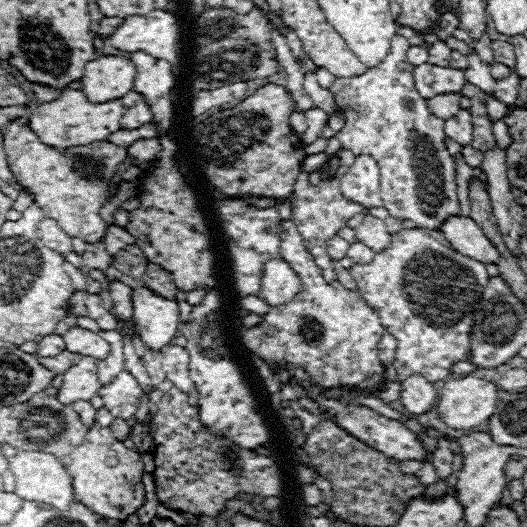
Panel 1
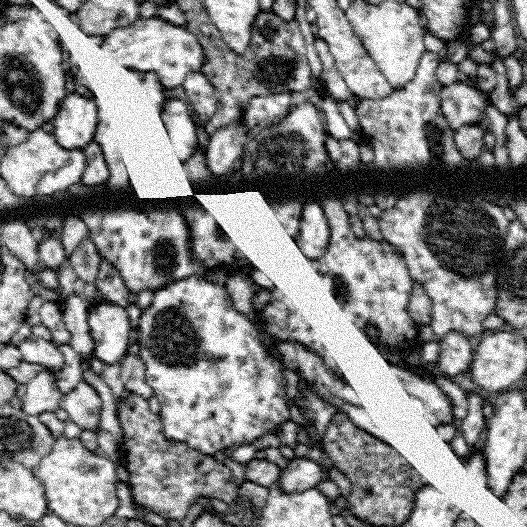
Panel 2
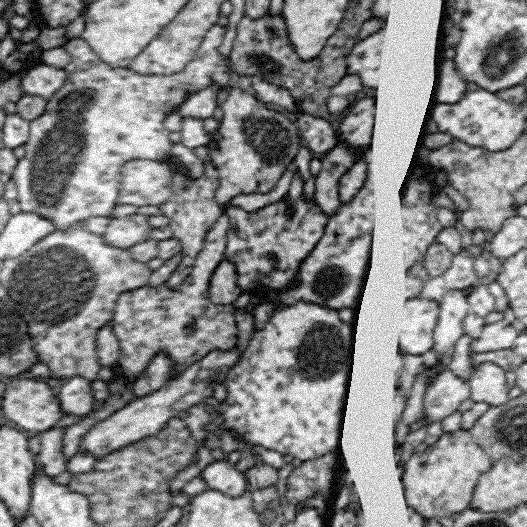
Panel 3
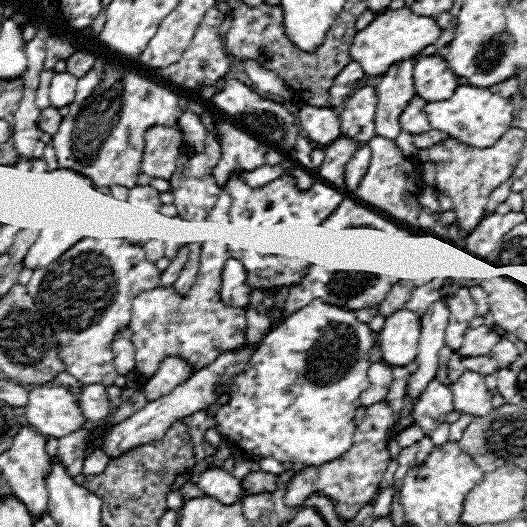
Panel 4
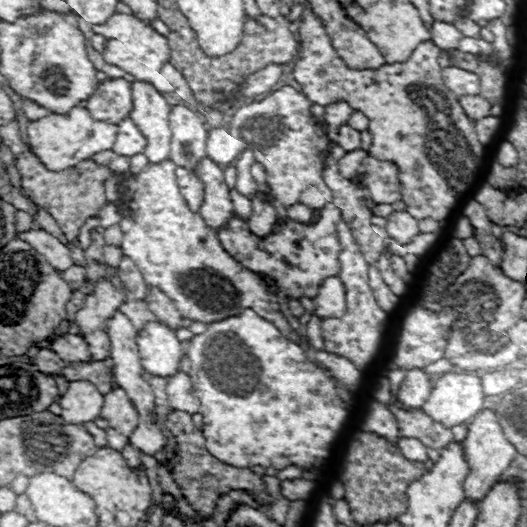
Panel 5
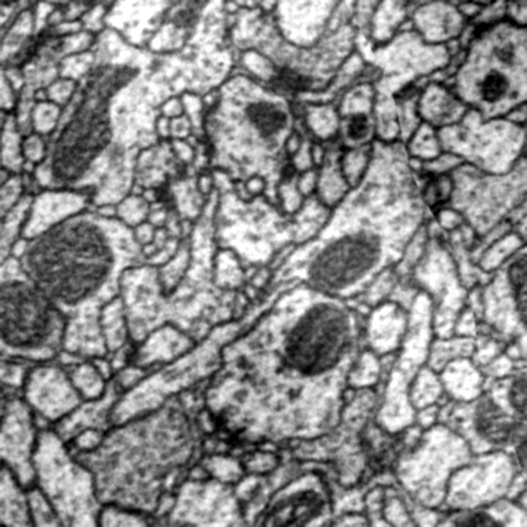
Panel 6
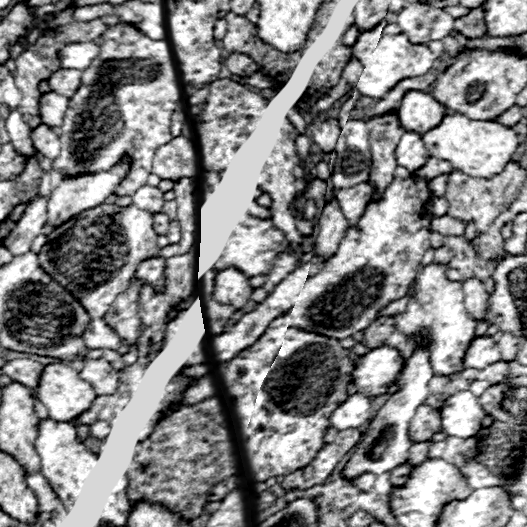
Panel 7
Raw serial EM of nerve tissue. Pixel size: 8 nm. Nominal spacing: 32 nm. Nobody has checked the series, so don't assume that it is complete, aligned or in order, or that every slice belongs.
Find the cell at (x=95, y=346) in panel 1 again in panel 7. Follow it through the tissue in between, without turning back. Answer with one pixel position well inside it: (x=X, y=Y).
(x=480, y=353)

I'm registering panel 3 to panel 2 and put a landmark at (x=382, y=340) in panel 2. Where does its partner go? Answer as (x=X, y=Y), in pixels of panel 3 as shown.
(x=150, y=375)

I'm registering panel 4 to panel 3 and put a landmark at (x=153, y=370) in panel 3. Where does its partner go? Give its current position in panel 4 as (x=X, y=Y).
(x=164, y=376)

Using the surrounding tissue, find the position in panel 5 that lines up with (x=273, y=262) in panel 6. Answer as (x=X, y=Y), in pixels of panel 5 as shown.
(x=281, y=291)

